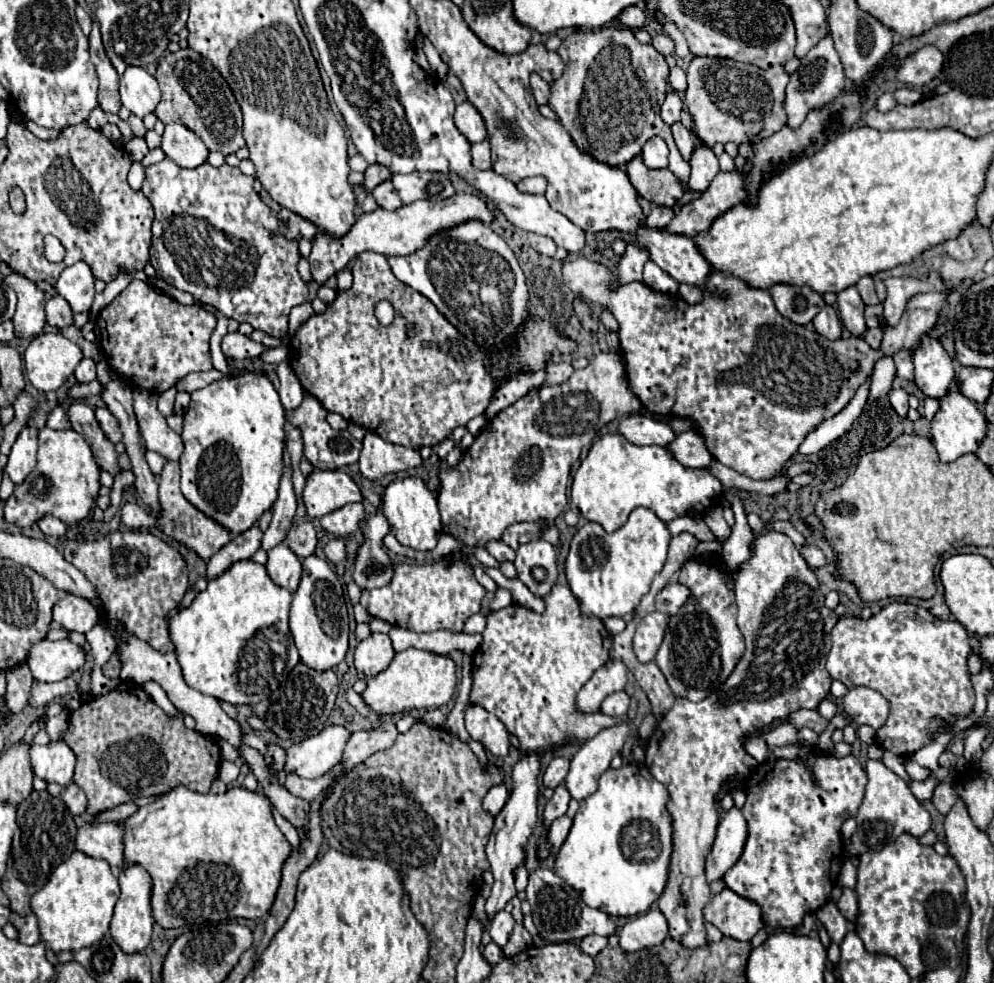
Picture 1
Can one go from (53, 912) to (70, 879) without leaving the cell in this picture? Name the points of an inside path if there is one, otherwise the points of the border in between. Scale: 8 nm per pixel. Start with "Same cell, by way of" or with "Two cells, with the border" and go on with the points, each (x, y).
Same cell, by way of (63, 897)

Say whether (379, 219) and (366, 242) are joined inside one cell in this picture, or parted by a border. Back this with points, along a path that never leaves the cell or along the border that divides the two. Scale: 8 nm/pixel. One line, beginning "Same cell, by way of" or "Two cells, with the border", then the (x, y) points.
Same cell, by way of (377, 232)

